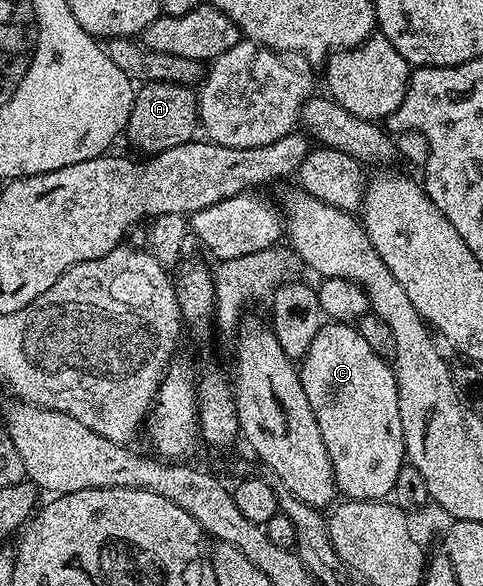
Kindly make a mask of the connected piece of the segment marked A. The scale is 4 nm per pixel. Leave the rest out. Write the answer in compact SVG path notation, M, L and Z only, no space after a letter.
M146 82L134 93L134 105L126 123L125 135L145 154L172 150L195 139L200 132L198 98L188 84Z

